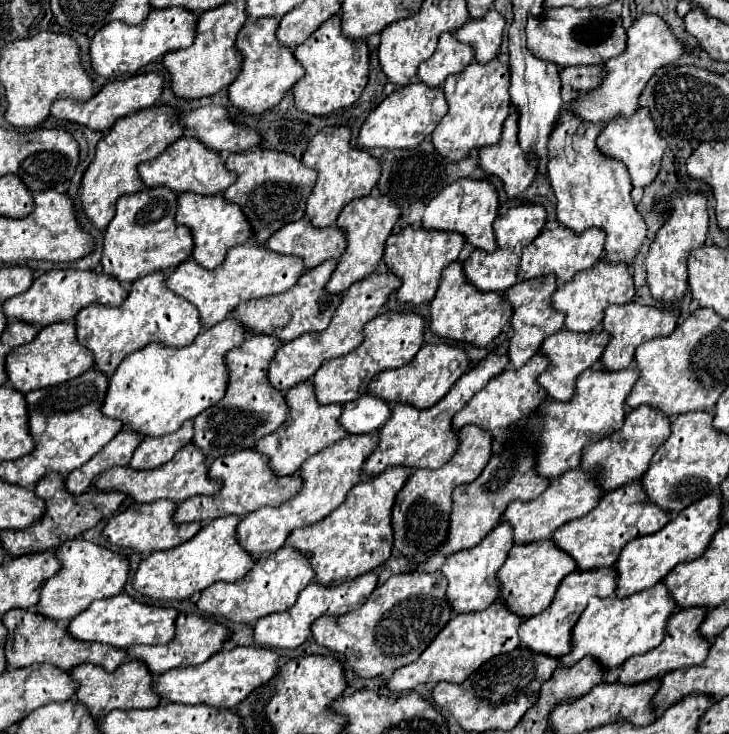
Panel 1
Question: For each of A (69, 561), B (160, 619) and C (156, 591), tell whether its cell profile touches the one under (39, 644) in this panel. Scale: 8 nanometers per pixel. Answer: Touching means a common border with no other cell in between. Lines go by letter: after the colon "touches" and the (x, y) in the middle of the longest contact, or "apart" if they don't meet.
A: touches (49, 617)
B: touches (93, 641)
C: apart

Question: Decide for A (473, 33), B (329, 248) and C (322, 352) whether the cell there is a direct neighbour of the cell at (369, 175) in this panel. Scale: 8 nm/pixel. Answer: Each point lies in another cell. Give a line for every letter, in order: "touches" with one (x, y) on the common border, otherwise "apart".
A: apart
B: touches (317, 225)
C: apart

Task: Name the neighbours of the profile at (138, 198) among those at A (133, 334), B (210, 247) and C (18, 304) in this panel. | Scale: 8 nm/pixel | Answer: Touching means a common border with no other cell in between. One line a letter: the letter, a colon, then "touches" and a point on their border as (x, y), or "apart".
A: touches (148, 274)
B: touches (184, 225)
C: touches (114, 277)

